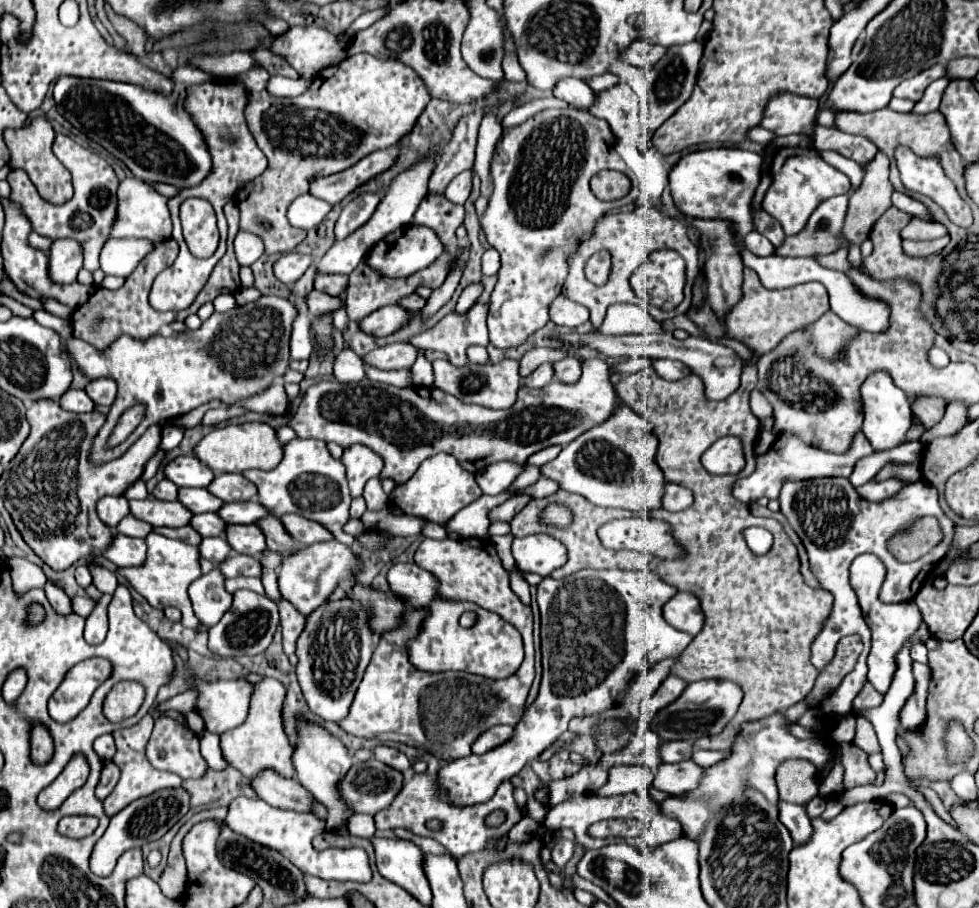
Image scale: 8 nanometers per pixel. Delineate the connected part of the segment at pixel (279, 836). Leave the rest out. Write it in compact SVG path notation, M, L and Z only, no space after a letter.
M236 797L230 803L228 815L226 815L226 825L240 835L246 835L248 839L268 845L284 853L300 871L316 875L320 879L336 879L336 881L358 881L366 883L372 879L372 869L370 861L364 849L352 847L348 849L329 848L323 851L312 849L312 839L322 833L322 821L314 815L308 813L298 813L298 811L288 811L288 809L278 809L268 805L266 801L254 801L248 797Z

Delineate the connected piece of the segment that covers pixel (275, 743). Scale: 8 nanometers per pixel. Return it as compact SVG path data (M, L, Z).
M262 679L254 683L254 693L250 697L250 709L248 717L242 725L236 729L230 729L220 735L220 745L222 745L222 755L226 763L234 769L238 769L244 777L252 779L256 773L262 769L276 769L282 777L292 777L294 767L292 767L292 745L286 739L286 733L282 729L282 701L284 701L286 689L280 681L274 679Z

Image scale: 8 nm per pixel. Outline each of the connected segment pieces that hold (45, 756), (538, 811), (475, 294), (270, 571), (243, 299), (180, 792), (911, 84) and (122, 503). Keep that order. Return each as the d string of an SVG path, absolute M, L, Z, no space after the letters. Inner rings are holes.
M36 725L32 729L32 761L46 763L52 757L52 753L54 753L52 737L46 733L42 725Z
M532 797L526 801L526 807L524 807L524 809L526 809L526 813L528 813L530 817L534 817L538 823L542 823L544 817L546 817L546 809L544 809L536 799L532 799Z
M482 283L468 285L468 287L462 291L460 299L458 299L456 311L458 311L458 313L466 313L466 311L468 311L476 301L478 301L478 297L482 295L482 291L484 291L484 285L482 285Z
M266 551L258 557L258 561L262 561L262 583L266 589L266 595L274 601L280 603L282 595L278 591L278 581L276 581L276 569L282 563L282 553L274 553L274 551Z
M240 287L240 289L234 293L234 297L236 297L236 303L238 303L238 305L246 305L246 303L256 301L256 299L260 297L260 291L254 289L254 287L250 287L250 289Z
M184 787L160 789L158 793L142 797L138 801L132 801L128 807L124 807L120 813L116 813L110 819L106 833L94 845L94 851L90 855L90 871L98 877L108 877L114 871L116 859L124 851L162 839L168 833L168 829L172 825L176 825L188 811L190 811L190 793Z
M934 65L918 75L914 75L912 79L906 79L902 81L896 89L894 89L894 97L900 97L900 99L910 99L914 103L918 103L922 99L922 93L924 89L936 81L938 77L944 77L946 75L946 65Z
M102 497L98 501L98 517L104 525L110 525L112 529L128 515L128 501L124 497Z

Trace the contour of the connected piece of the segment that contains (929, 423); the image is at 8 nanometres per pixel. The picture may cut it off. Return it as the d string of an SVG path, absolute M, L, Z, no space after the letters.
M921 397L913 403L911 409L918 415L926 430L930 430L943 418L946 406L942 399Z

